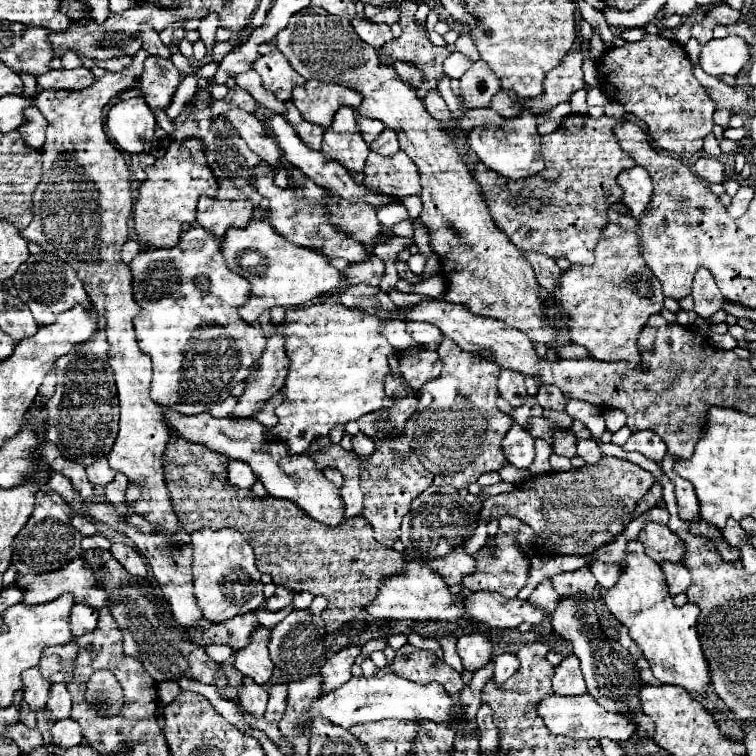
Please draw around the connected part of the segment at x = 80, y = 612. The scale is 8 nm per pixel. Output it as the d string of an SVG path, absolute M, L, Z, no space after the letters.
M75 605L71 609L71 631L73 637L81 637L83 633L89 633L91 629L95 629L99 619L99 611L91 609L89 605Z

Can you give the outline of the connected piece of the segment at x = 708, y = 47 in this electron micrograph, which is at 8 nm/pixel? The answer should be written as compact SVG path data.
M739 37L727 39L711 39L701 47L699 65L705 73L721 77L721 75L737 75L747 61L751 59L751 49Z

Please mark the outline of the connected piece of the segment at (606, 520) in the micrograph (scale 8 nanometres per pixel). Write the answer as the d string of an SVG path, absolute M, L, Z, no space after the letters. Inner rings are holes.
M605 455L597 465L529 477L511 493L487 497L481 511L485 519L509 513L531 525L537 535L537 545L543 547L545 555L587 555L607 545L625 529L633 519L637 503L653 483L655 477L639 465Z

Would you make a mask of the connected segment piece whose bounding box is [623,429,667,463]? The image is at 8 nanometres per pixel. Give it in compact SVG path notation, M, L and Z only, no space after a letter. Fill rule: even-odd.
M651 429L633 433L633 435L627 439L627 443L625 443L623 447L625 447L627 451L643 453L645 457L653 459L655 463L659 463L659 461L665 457L665 453L667 453L665 443L663 443L661 437L659 437L655 431L651 431Z

